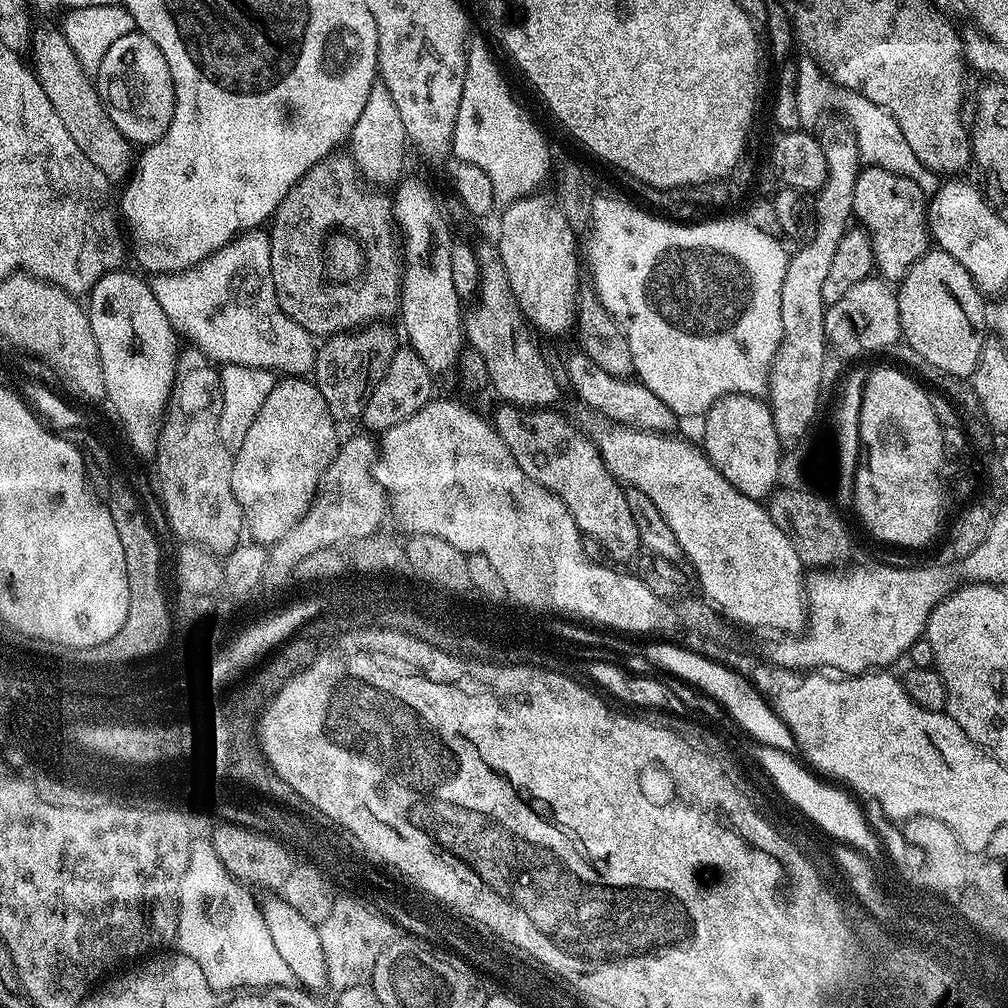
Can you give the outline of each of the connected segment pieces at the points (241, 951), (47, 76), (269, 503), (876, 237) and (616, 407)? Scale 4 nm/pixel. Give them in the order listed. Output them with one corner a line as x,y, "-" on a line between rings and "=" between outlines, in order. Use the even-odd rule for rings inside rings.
193,839
190,846
190,862
186,862
186,874
182,874
180,883
180,913
176,931
179,951
198,962
202,974
206,974
206,982
217,992
287,988
295,985
296,979
294,974
290,974
290,966
286,966
285,960
274,947
270,930
266,930
266,922
260,913
258,900
255,900
247,890
249,891
241,881
228,873
226,866
222,866
222,858
214,854
211,839
=
37,27
32,33
31,56
31,63
42,90
46,90
46,98
50,98
54,110
58,110
62,126
66,126
70,138
78,142
82,154
86,154
86,158
90,158
90,162
94,162
94,166
98,166
98,170
106,174
109,182
127,181
134,164
134,152
133,156
131,152
133,149
129,140
108,117
108,110
104,106
104,101
100,99
100,92
93,77
80,65
74,50
70,50
70,42
66,42
63,31
59,27
=
308,378
277,379
274,390
270,390
266,402
262,402
258,418
254,418
250,430
246,430
246,438
242,438
232,458
234,498
244,515
247,535
256,544
277,544
304,517
316,497
316,487
320,485
322,474
336,456
336,428
337,421
333,420
326,398
322,398
315,382
=
865,167
854,182
852,215
868,233
872,243
872,263
884,280
899,282
930,248
928,230
929,197
910,178
890,170
=
573,351
572,357
567,357
569,370
569,382
571,391
580,395
580,400
588,408
593,408
600,416
605,416
616,426
625,428
636,428
640,432
658,432
661,434
672,434
677,431
678,417
654,390
650,390
645,384
636,378
625,378
623,376
611,376
606,370
601,370
592,359
586,358
582,351

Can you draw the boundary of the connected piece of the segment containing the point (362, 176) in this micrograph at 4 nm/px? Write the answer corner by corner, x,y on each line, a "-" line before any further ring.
376,83
366,98
362,114
358,114
358,122
354,122
350,137
350,155
359,179
365,185
375,186
380,190
388,190
399,184
405,175
404,144
406,145
407,140
408,135
402,126
402,114
398,114
394,98
384,84

